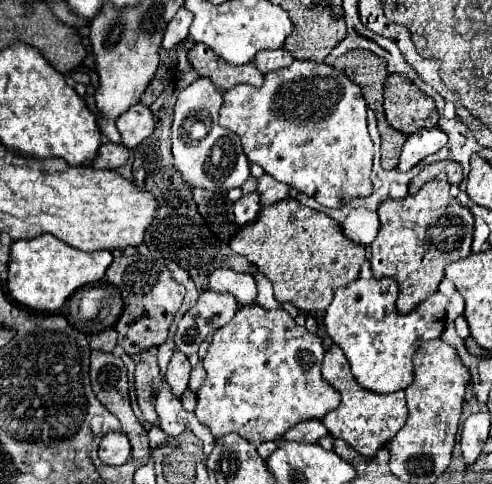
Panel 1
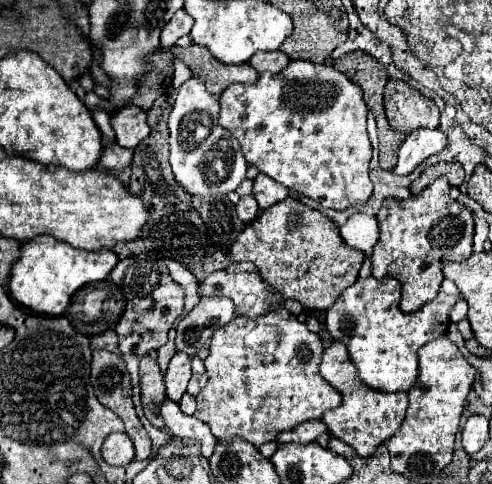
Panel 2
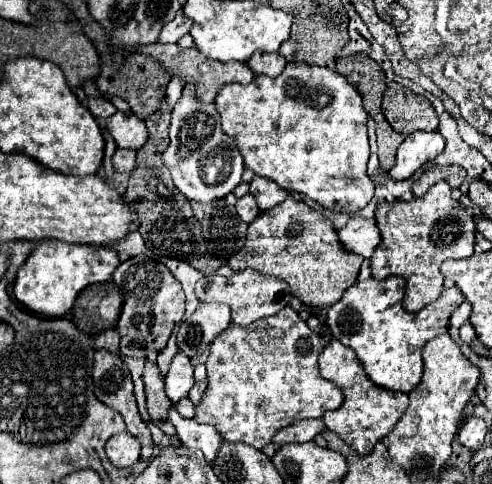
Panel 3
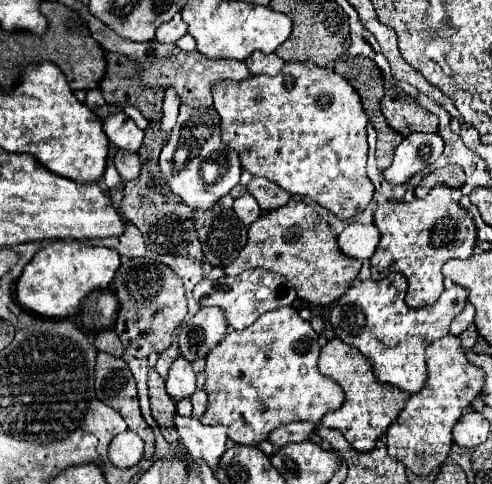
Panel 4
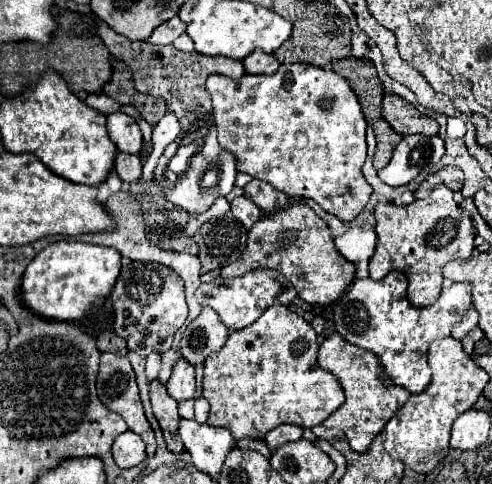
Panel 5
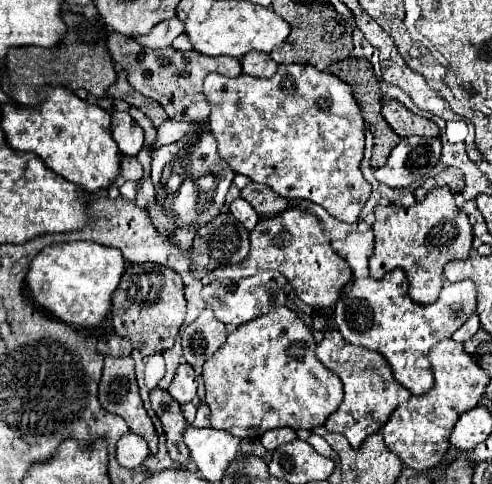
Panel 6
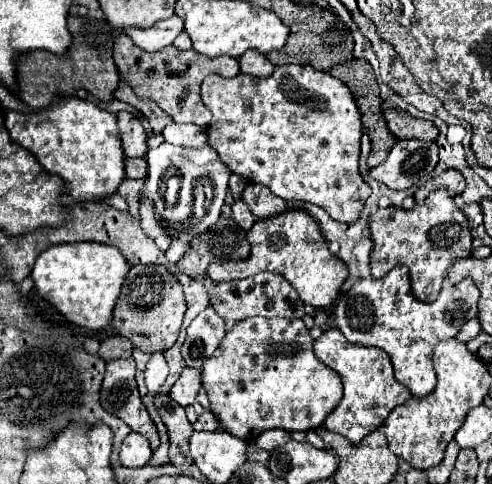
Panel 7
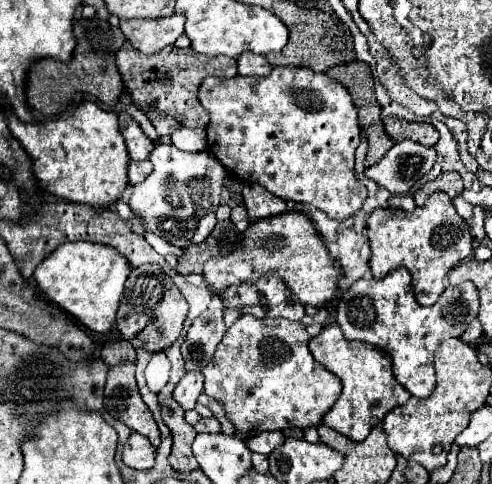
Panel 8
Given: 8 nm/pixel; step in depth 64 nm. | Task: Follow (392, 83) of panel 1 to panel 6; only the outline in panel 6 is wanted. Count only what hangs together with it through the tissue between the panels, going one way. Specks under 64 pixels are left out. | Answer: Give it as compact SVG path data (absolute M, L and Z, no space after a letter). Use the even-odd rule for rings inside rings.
M388 100L382 106L382 116L386 118L386 122L390 124L390 128L406 138L406 136L424 136L424 138L436 138L438 136L438 126L422 116L416 116L414 112L410 112L406 106L402 106L396 100Z

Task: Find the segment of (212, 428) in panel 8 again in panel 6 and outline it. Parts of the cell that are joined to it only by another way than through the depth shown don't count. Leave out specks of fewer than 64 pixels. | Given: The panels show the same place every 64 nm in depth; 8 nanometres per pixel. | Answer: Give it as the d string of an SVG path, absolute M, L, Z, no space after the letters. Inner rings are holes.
M200 404L196 420L192 422L192 426L196 426L196 428L208 428L210 426L210 408L206 404Z

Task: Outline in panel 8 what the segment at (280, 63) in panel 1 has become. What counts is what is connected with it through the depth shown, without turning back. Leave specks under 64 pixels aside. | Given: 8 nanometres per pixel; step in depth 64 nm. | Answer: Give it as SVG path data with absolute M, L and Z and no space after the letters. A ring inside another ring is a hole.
M244 52L238 58L238 74L240 76L268 76L270 72L272 72L272 66L260 54Z

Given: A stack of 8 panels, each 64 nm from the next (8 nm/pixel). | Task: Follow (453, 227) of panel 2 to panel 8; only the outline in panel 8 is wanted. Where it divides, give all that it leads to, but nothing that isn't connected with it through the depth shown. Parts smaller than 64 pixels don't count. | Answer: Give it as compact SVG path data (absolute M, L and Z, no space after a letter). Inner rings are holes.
M434 192L426 206L414 212L406 210L374 210L368 218L368 240L370 240L370 268L374 278L384 278L388 272L404 266L412 274L412 286L416 300L424 306L438 302L446 290L448 272L458 266L464 258L472 256L472 234L464 218L458 216L452 200L446 192Z

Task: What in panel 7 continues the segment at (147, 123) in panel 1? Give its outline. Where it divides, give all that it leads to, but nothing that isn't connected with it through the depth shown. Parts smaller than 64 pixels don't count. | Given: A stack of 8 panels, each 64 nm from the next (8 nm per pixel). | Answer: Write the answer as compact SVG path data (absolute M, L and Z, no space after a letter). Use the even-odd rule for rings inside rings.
M120 112L118 128L120 128L124 154L128 158L144 158L148 152L148 144L146 144L148 136L142 128L142 122L138 118L134 118L130 112Z

